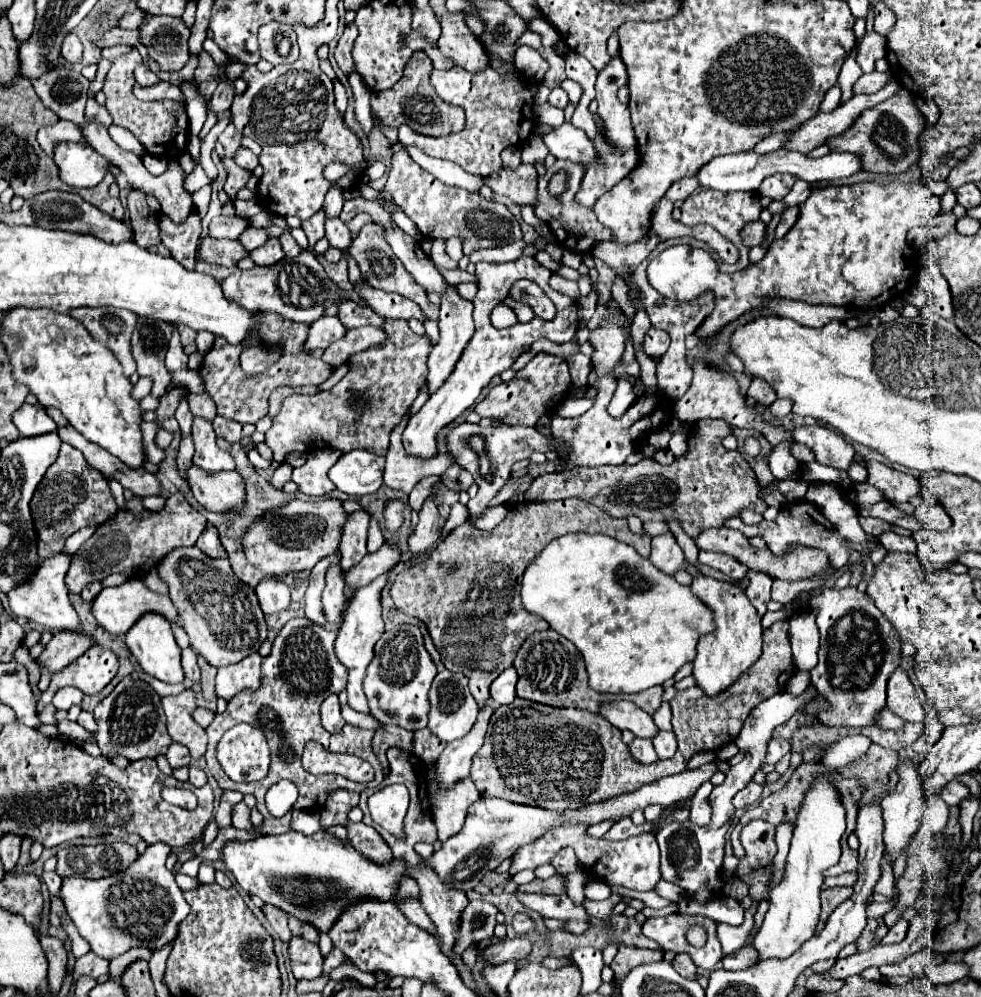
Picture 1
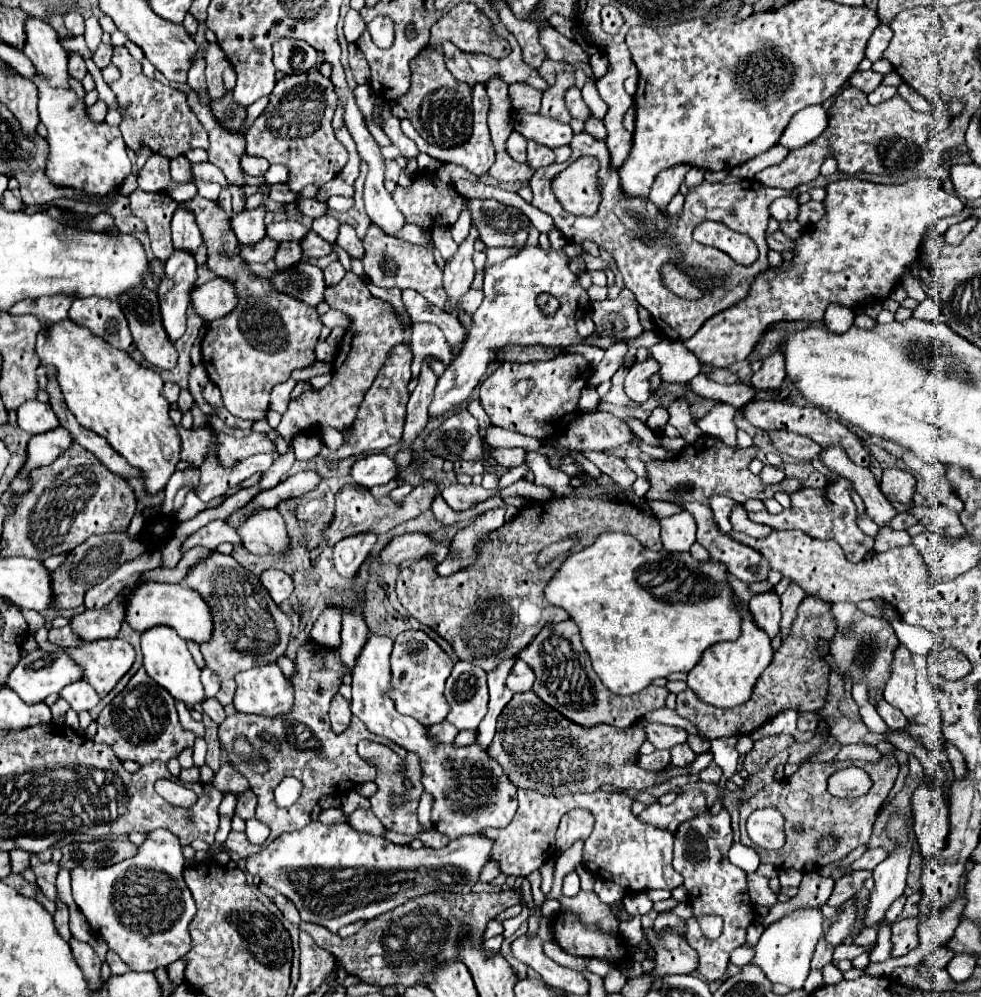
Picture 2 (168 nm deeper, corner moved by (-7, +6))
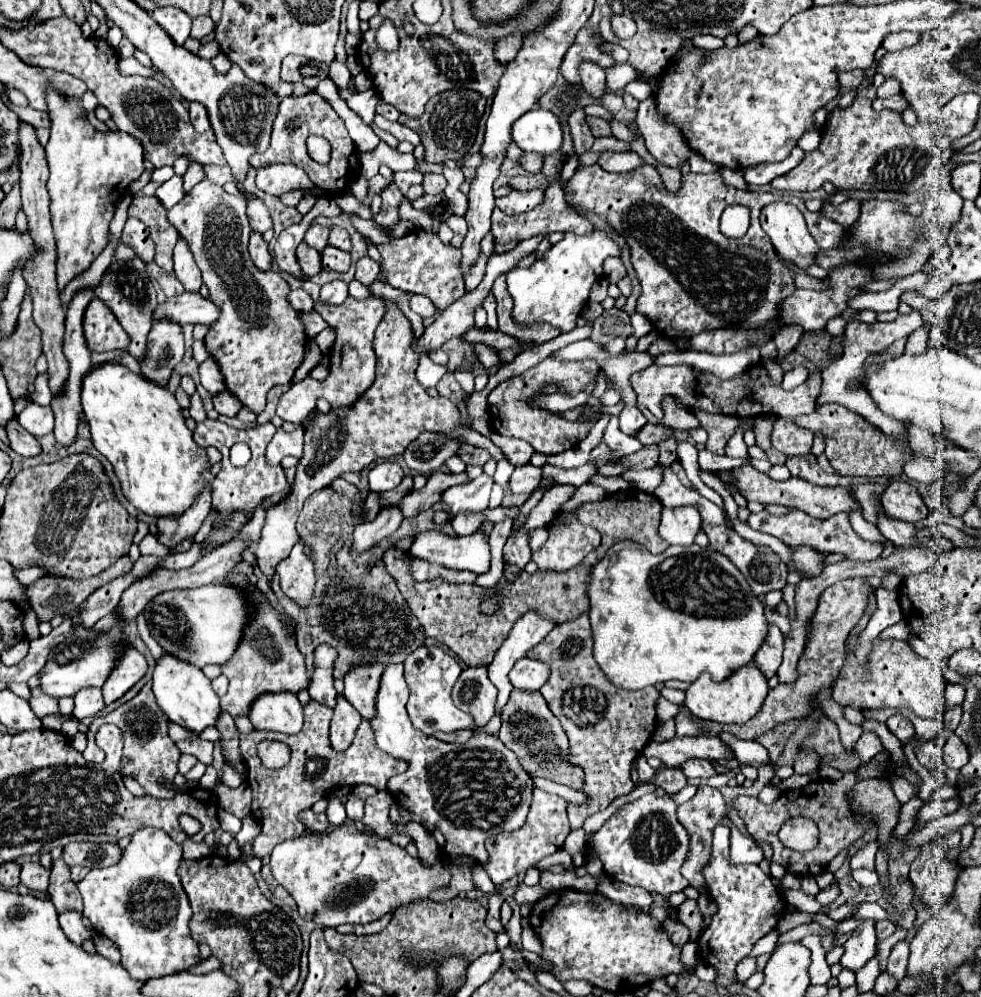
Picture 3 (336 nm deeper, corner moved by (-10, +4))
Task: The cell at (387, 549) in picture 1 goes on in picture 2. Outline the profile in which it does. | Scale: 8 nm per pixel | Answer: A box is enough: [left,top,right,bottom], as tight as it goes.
[381,533,451,565]

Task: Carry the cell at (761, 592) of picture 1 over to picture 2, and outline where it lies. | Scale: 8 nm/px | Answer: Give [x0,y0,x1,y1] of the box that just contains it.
[749,593,781,637]

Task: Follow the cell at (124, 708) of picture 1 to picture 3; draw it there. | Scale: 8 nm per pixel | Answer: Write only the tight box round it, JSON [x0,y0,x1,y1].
[86,681,180,799]

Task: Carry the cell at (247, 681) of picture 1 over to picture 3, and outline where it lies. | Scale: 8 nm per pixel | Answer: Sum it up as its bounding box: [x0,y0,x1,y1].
[248,691,302,733]

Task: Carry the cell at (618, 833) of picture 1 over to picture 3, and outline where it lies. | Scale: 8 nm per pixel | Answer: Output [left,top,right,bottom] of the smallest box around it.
[676,785,726,889]

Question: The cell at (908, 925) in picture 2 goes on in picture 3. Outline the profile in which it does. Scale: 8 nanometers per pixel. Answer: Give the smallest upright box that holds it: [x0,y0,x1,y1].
[886,939,910,979]

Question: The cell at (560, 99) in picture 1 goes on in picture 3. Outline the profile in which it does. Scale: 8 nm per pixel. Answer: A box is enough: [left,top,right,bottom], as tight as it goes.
[586,115,612,137]

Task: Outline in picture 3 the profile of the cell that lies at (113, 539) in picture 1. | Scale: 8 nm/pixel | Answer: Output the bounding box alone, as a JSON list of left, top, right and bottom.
[28,555,132,621]

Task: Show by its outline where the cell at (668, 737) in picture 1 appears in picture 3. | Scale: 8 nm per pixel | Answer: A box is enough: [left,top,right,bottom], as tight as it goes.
[682,759,716,777]

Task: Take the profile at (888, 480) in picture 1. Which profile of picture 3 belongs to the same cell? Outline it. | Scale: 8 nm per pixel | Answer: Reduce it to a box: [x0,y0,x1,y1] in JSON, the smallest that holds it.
[882,479,928,523]

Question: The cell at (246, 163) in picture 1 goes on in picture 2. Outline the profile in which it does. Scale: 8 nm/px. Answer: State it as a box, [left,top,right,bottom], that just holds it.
[241,155,269,177]

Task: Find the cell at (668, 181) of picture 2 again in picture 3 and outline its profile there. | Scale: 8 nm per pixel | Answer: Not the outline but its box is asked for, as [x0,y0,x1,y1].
[636,99,692,169]

